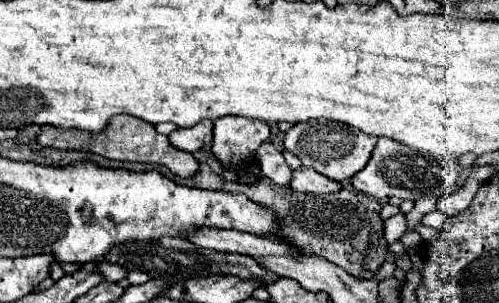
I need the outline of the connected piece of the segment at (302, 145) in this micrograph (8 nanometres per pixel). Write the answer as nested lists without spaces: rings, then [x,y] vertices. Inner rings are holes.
[[[311,119],[307,123],[295,123],[285,133],[285,149],[301,157],[303,167],[313,167],[321,175],[327,175],[335,181],[351,179],[357,171],[361,171],[371,159],[377,141],[379,137],[371,137],[355,127],[327,119]]]

